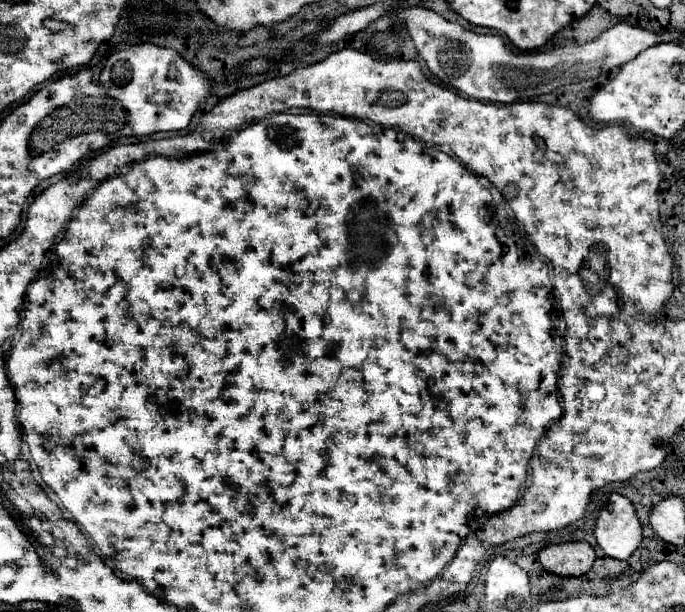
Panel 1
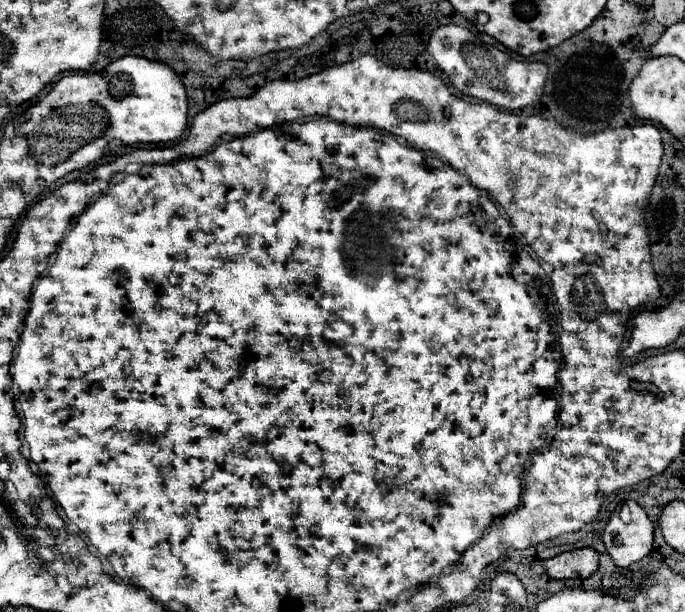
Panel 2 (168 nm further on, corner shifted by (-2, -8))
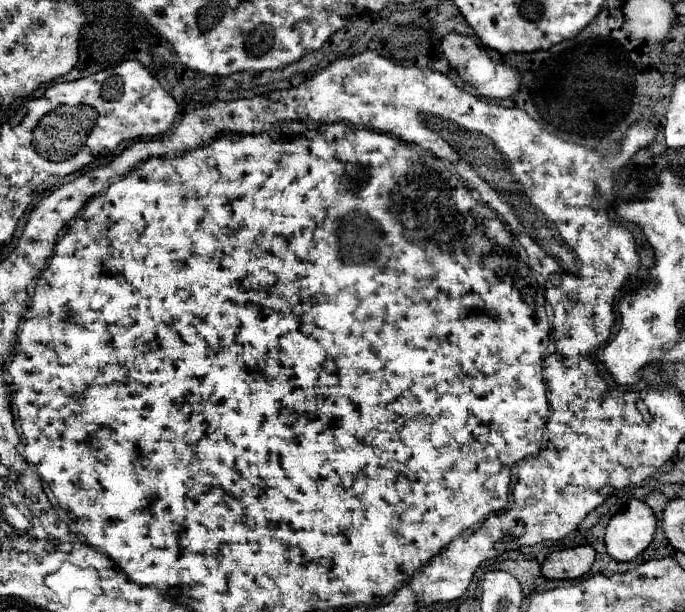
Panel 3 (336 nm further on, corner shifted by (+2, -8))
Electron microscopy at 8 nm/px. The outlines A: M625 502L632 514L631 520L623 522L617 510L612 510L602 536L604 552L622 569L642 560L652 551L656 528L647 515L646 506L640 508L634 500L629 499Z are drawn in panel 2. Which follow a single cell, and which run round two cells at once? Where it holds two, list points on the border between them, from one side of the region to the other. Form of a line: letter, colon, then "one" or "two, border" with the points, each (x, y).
A: one

